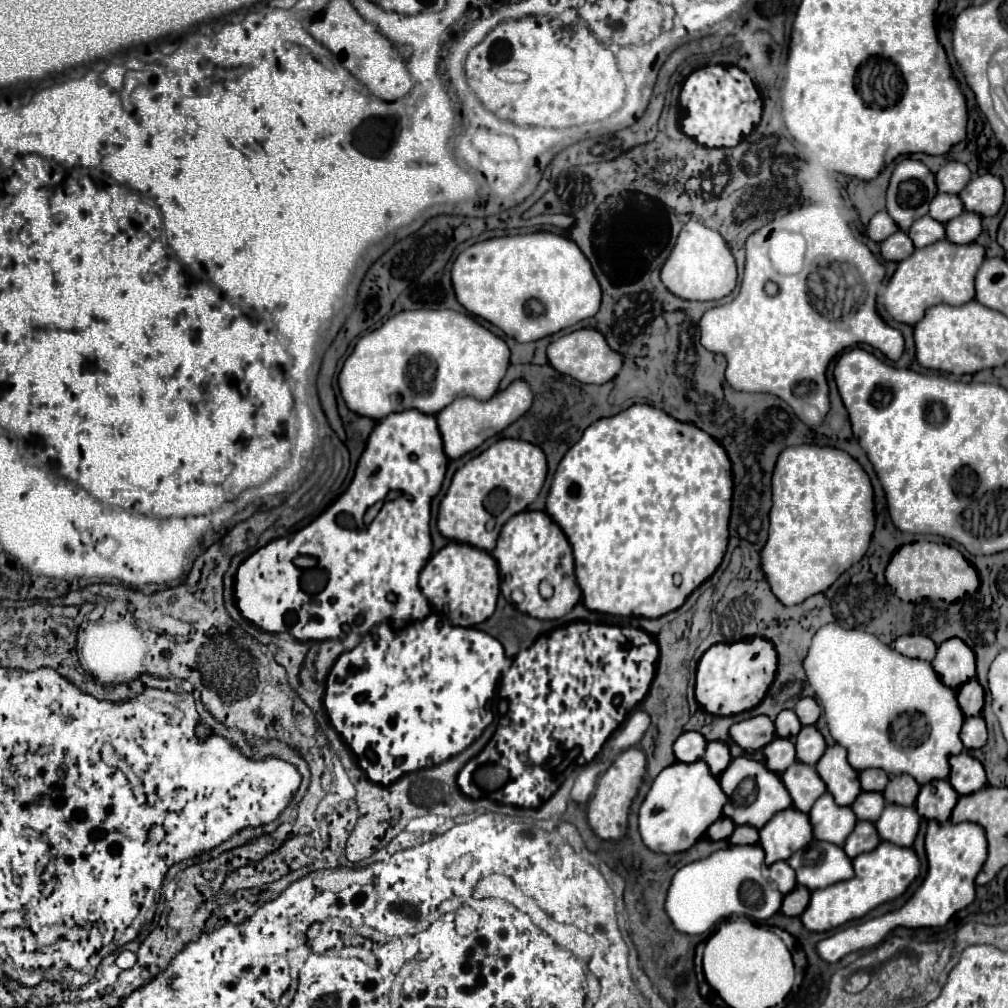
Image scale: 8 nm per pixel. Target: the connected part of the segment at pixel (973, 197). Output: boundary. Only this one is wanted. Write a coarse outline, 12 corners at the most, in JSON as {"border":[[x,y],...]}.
{"border":[[986,173],[960,193],[964,209],[982,217],[996,215],[1004,185]]}

